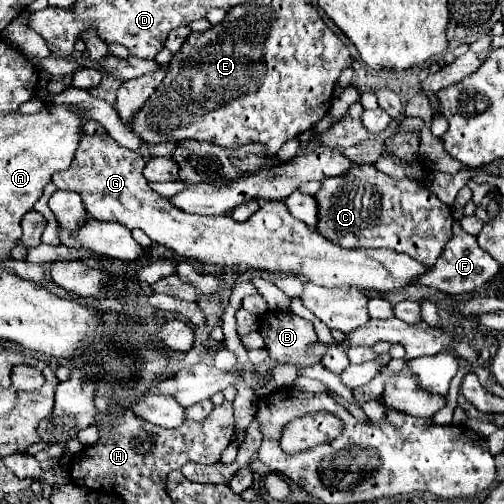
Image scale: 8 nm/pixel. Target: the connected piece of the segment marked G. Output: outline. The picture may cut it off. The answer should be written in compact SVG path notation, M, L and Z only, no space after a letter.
M108 134L88 136L86 144L80 144L72 166L52 176L52 182L60 190L72 190L82 196L86 210L92 218L102 222L118 222L130 230L144 230L152 242L174 250L178 256L218 266L218 268L254 268L264 272L304 276L308 282L322 284L324 288L358 288L374 290L378 294L390 294L416 286L420 276L430 272L434 266L418 264L418 260L398 254L388 248L342 248L330 240L324 240L316 230L308 228L300 220L290 216L284 200L266 200L260 210L248 220L236 222L234 218L222 216L194 216L170 204L170 198L150 190L148 180L142 176L146 160L140 152L132 152L116 144Z

